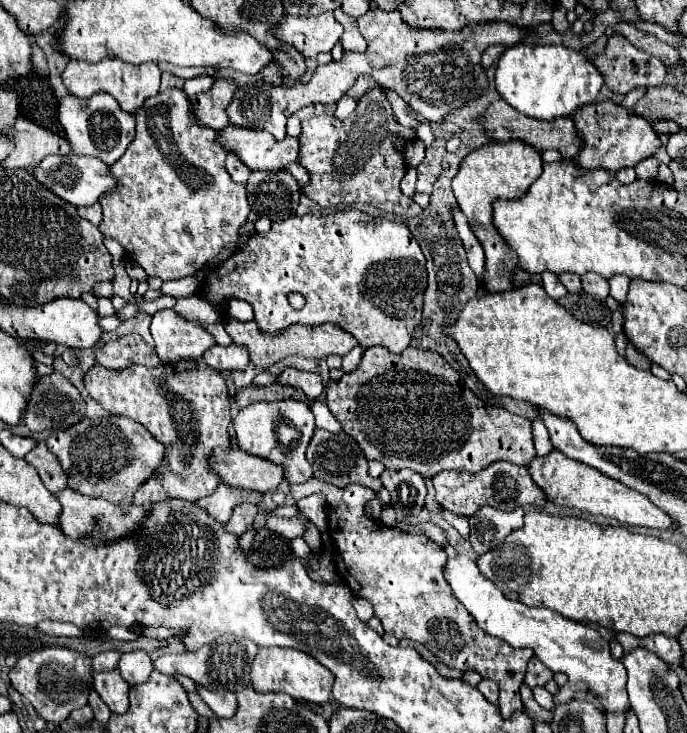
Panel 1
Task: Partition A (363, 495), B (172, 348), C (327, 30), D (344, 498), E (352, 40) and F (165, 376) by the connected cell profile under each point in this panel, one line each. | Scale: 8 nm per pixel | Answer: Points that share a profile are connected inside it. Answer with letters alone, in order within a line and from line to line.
A D
B
C
E
F

